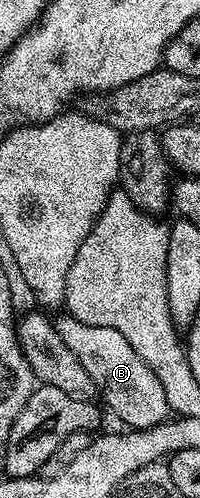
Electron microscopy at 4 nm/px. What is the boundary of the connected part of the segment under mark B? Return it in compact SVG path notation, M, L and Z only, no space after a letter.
M56 316L53 321L57 335L65 339L65 347L69 347L69 351L73 351L77 359L81 359L81 367L89 371L98 396L100 398L103 396L102 404L104 406L107 404L124 421L127 429L152 429L157 423L168 420L169 410L165 399L165 387L161 387L161 379L157 379L157 375L149 371L149 363L145 363L145 359L141 359L141 355L137 355L137 351L129 347L129 339L125 339L121 331L113 331L113 327L93 327L89 323L81 323L76 317L62 316L59 318Z

